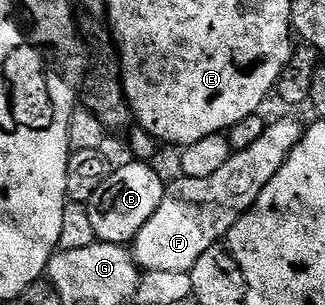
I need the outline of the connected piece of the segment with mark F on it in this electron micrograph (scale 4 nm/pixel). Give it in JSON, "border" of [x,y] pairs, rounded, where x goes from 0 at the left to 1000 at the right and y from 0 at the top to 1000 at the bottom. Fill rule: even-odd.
{"border":[[[852,393],[825,410],[785,479],[720,498],[698,544],[683,544],[649,584],[545,584],[508,623],[489,689],[465,702],[452,741],[403,790],[403,823],[422,875],[446,892],[551,889],[585,895],[637,820],[677,803],[732,721],[766,692],[797,636],[858,570],[871,531],[926,462],[932,407],[914,393]]]}

